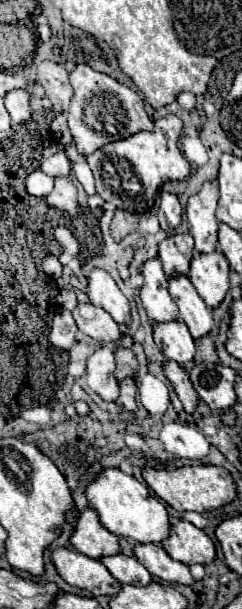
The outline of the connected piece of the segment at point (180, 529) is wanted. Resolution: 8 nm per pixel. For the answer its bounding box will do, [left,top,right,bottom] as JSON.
[161,519,217,565]

